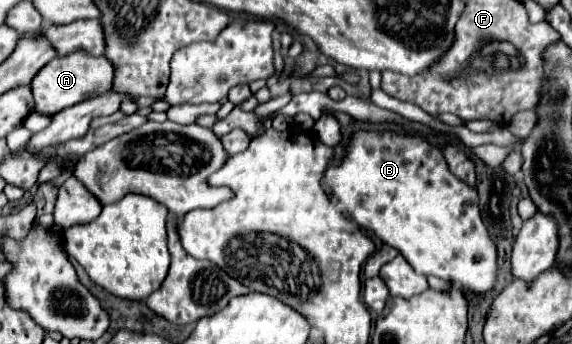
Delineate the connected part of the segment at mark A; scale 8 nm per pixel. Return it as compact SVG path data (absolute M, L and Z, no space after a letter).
M77 50L67 56L55 58L49 64L45 64L31 82L31 90L35 98L35 112L53 116L59 110L69 108L81 100L109 92L111 82L113 82L113 66L111 66L111 60L105 56L97 58L83 50Z

